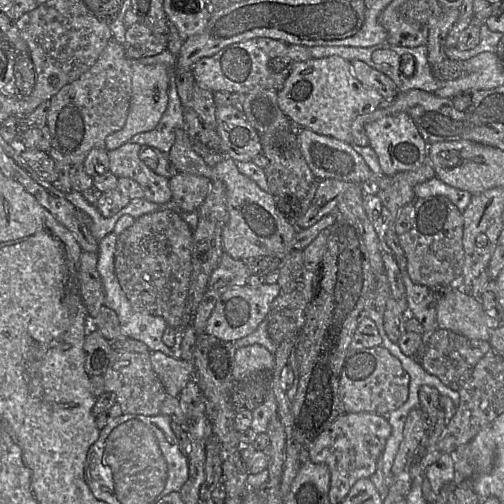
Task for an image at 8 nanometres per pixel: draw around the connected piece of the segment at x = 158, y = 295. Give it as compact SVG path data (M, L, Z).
M166 209L144 214L125 229L117 239L114 270L132 308L141 313L163 317L168 326L177 329L183 323L192 277L192 242L194 231L181 215Z

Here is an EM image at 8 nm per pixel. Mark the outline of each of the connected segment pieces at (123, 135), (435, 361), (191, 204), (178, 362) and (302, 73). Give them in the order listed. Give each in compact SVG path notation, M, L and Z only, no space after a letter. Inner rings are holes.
M132 61L132 98L129 114L125 125L106 138L105 148L108 151L119 148L130 141L133 136L149 132L157 126L168 106L170 78L169 69L163 65L147 65L139 61Z
M438 328L426 338L427 350L420 360L421 366L455 391L465 385L478 361L492 349L488 341L470 339L448 329Z
M179 172L169 179L172 200L183 212L198 211L210 192L211 180L200 175Z
M159 351L150 353L150 361L167 397L178 397L186 384L194 378L195 366L191 361L172 358Z
M340 56L311 58L291 67L285 83L277 92L277 102L281 111L291 120L296 129L309 129L317 134L330 136L351 143L351 125L360 115L369 114L383 105L383 98L377 90L362 84L353 74L350 61Z

